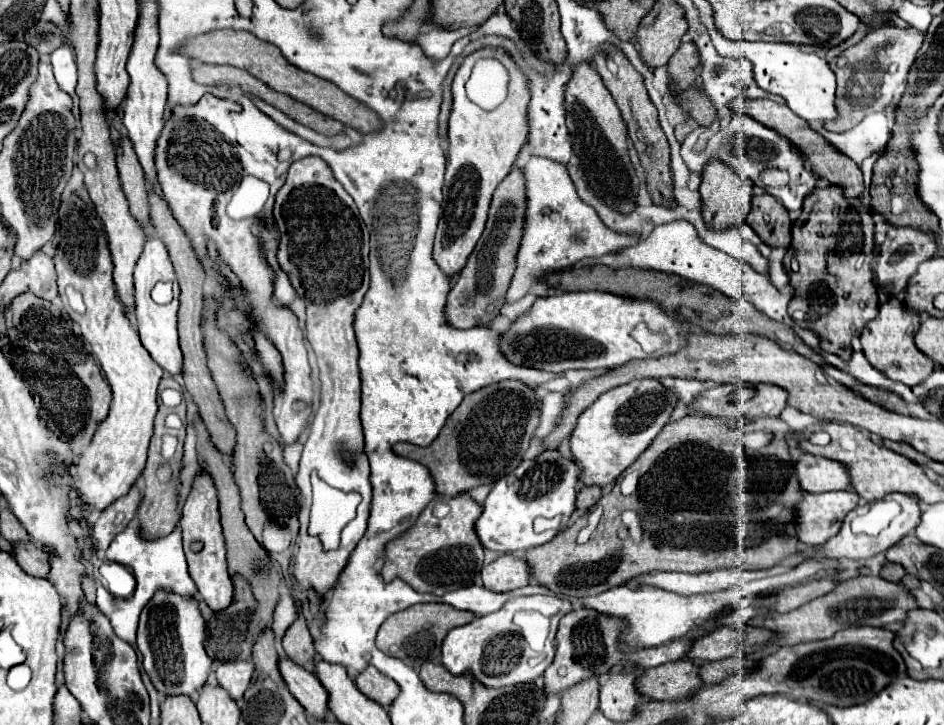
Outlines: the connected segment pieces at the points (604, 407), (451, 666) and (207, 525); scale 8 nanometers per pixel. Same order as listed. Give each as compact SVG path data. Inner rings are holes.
M657 379L631 381L603 393L579 415L571 435L571 453L581 467L581 481L585 485L611 485L661 433L677 403L675 391Z
M555 595L511 597L499 611L475 617L471 623L449 631L443 641L441 663L455 675L465 671L473 673L487 687L531 683L551 665L557 623L569 611L571 603Z
M201 469L193 483L191 483L191 493L185 499L183 505L183 515L179 521L183 529L183 547L185 547L185 557L189 565L189 575L193 577L203 601L209 605L211 611L223 611L229 607L233 601L233 585L227 573L227 563L225 563L225 543L223 543L223 533L221 533L221 523L219 523L219 499L217 499L217 489L213 483L213 477ZM191 543L201 543L201 551L193 551Z

